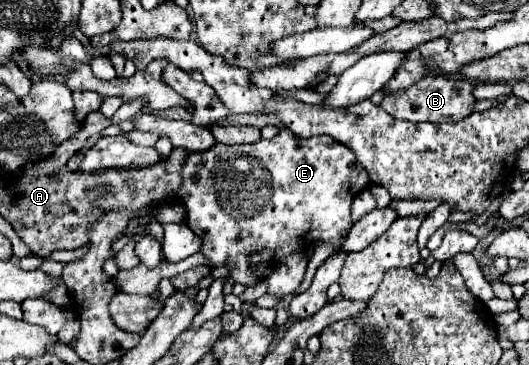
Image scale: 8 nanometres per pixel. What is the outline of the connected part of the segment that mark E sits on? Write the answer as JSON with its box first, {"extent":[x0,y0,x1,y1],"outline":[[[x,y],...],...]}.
{"extent":[180,128,370,286],"outline":[[[288,128],[280,130],[272,140],[260,140],[252,146],[226,146],[216,144],[212,150],[204,154],[188,154],[188,162],[184,164],[184,186],[180,188],[180,202],[188,210],[186,224],[194,234],[198,234],[202,242],[202,254],[208,256],[216,266],[228,262],[232,270],[230,276],[244,284],[254,286],[258,278],[250,274],[250,268],[268,262],[276,264],[280,258],[286,258],[292,252],[304,252],[312,242],[330,242],[336,252],[340,250],[344,238],[342,232],[348,232],[350,222],[350,206],[356,196],[356,178],[360,176],[360,190],[370,186],[368,172],[364,166],[356,166],[356,156],[344,144],[334,138],[322,134],[314,138],[300,138],[292,134]]]}

